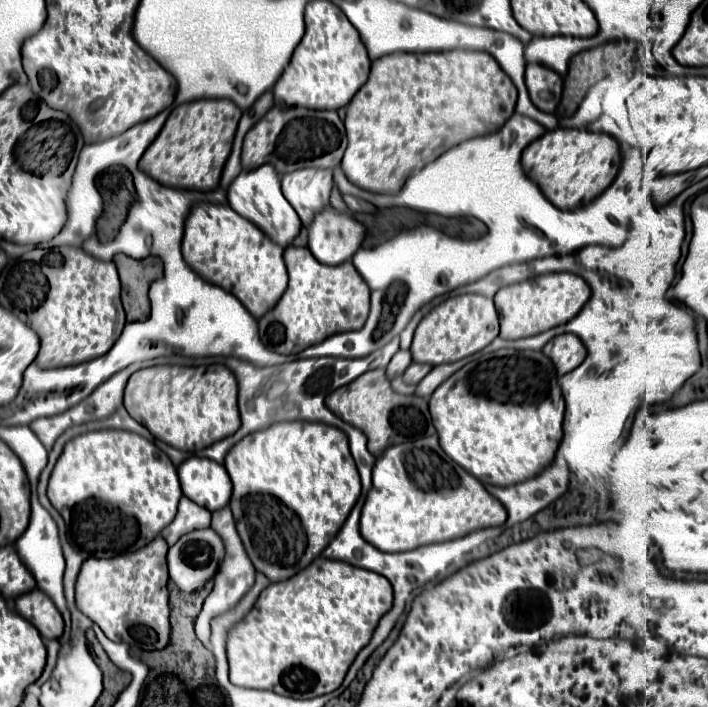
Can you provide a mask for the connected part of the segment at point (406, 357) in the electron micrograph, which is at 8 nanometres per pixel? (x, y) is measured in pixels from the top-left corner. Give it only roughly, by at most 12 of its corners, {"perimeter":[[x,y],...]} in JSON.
{"perimeter":[[398,350],[386,368],[392,380],[412,364],[412,354]]}

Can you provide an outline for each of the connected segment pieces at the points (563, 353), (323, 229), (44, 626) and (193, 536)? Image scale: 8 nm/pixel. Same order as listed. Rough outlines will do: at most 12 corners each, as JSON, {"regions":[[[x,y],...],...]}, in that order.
{"regions":[[[560,334],[544,346],[560,376],[586,358],[582,340]],[[328,204],[308,226],[322,264],[352,260],[364,224]],[[38,588],[16,600],[16,610],[44,638],[60,638],[64,620]],[[192,530],[168,550],[170,580],[192,594],[218,572],[224,542]]]}

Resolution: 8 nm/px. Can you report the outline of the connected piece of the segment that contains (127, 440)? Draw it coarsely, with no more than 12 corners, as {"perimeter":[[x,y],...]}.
{"perimeter":[[126,430],[72,438],[48,498],[88,558],[140,550],[182,498]]}

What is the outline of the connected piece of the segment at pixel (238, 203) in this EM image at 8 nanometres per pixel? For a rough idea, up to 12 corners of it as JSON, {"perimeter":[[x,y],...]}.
{"perimeter":[[270,164],[240,172],[228,204],[284,248],[302,222]]}

